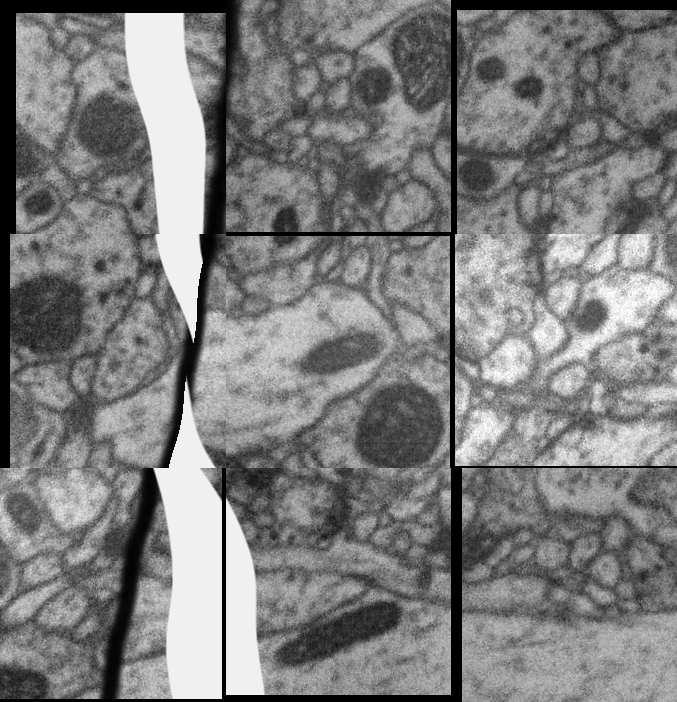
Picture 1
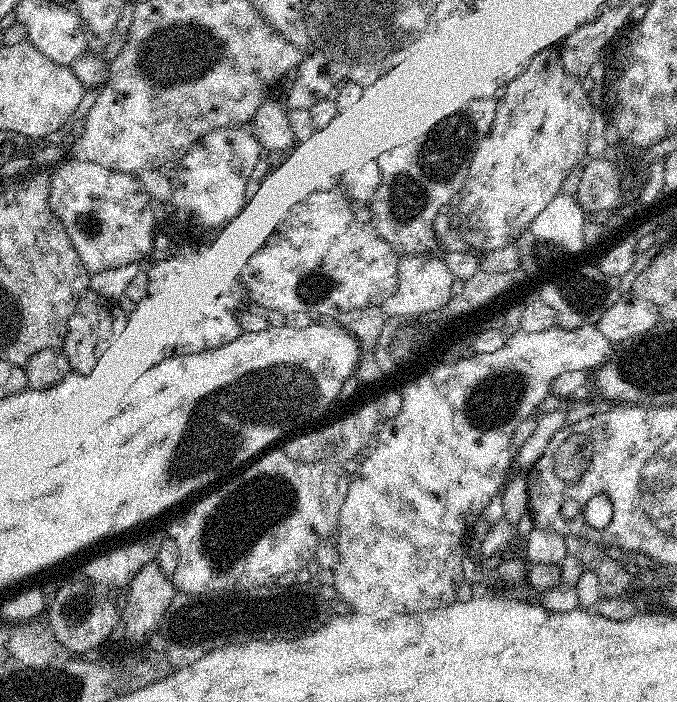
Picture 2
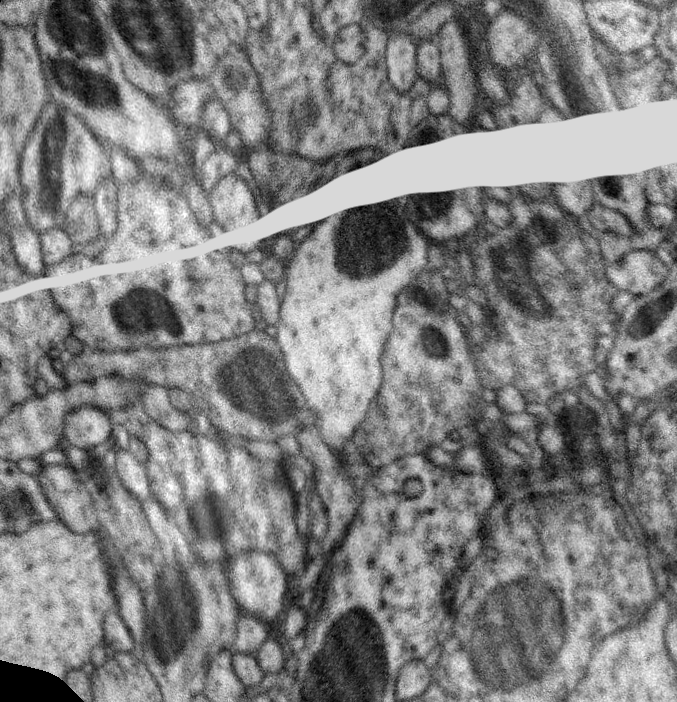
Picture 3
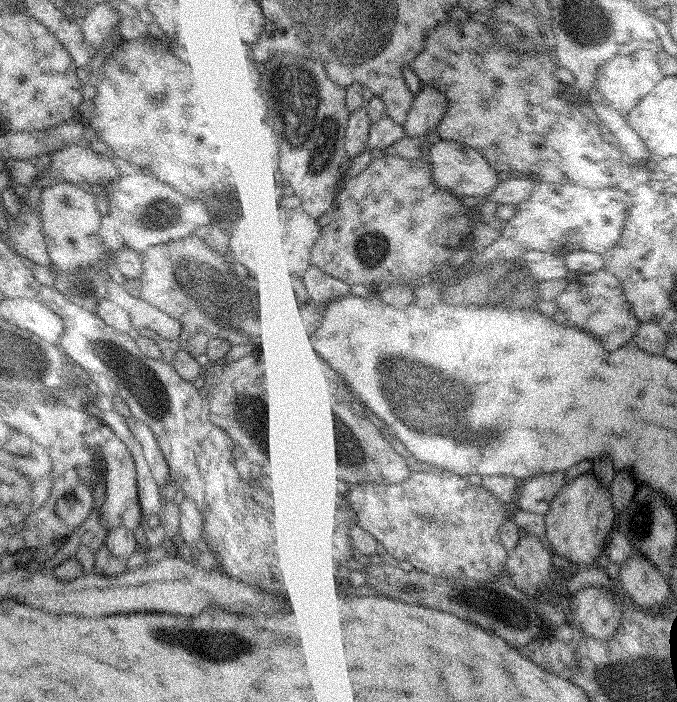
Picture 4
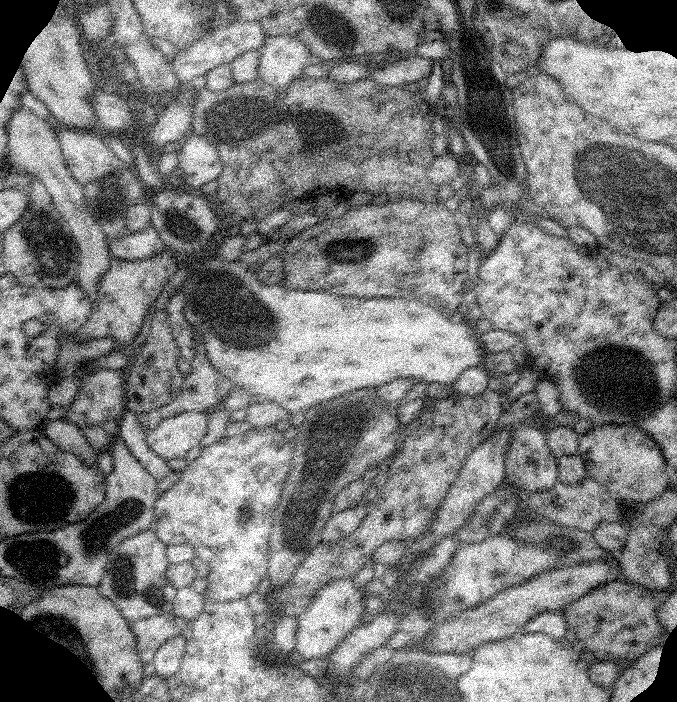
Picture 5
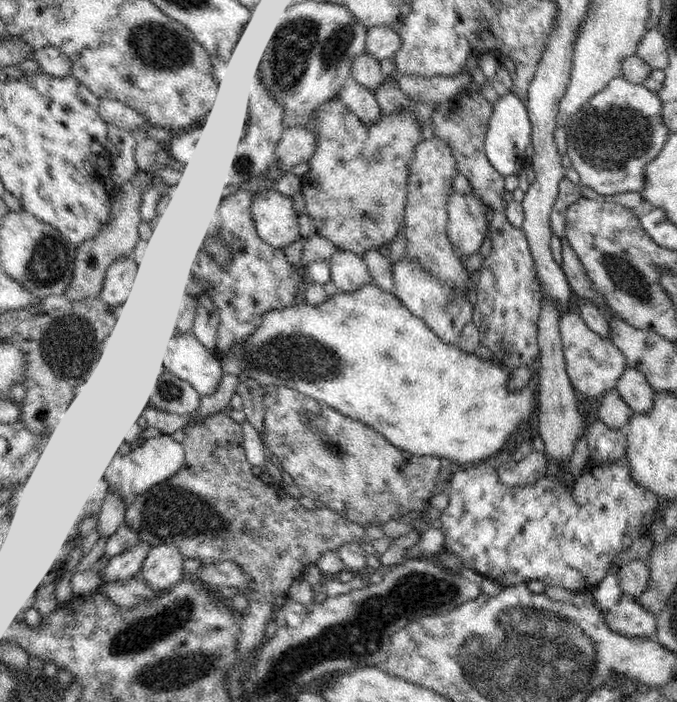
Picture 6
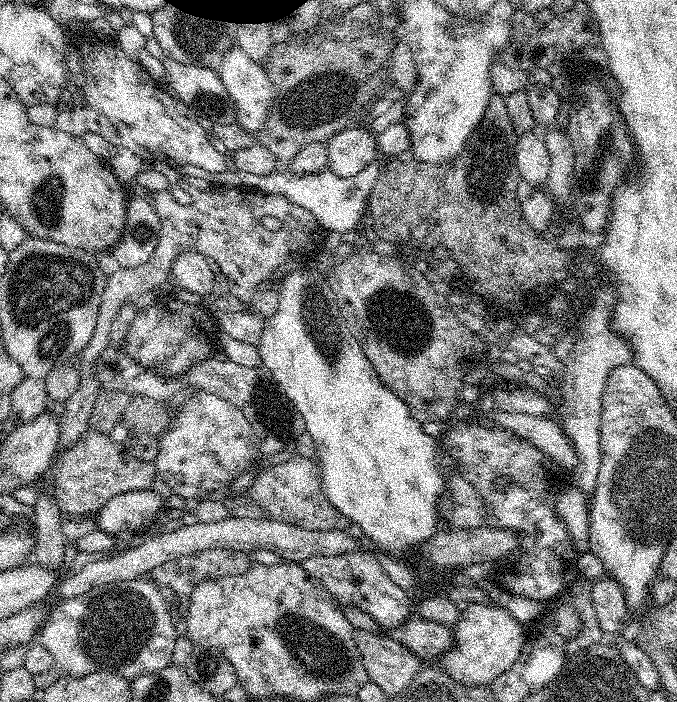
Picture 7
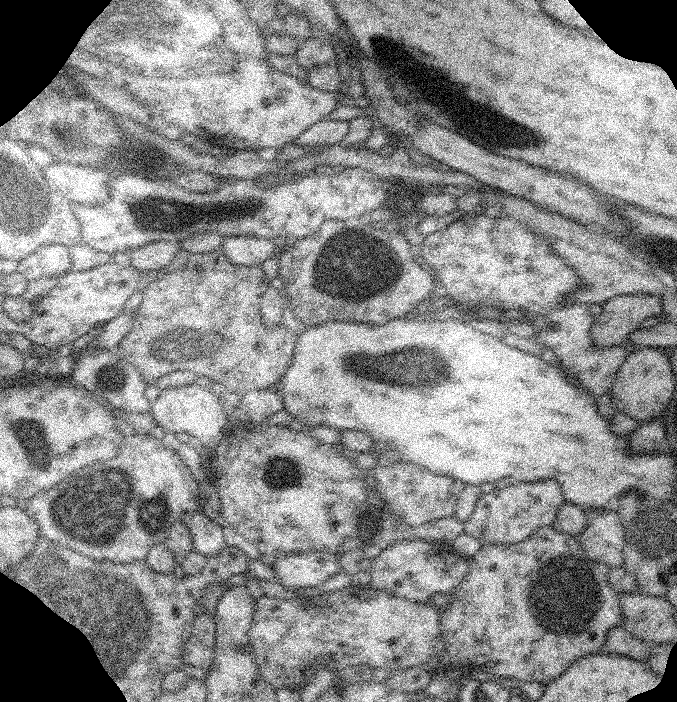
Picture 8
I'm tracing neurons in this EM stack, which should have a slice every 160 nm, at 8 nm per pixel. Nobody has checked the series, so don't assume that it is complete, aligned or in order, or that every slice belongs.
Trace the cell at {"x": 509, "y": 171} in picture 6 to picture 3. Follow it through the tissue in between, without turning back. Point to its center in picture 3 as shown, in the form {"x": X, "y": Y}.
{"x": 87, "y": 428}

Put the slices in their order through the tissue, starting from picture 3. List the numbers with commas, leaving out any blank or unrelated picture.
3, 5, 6, 7, 1, 8, 4, 2

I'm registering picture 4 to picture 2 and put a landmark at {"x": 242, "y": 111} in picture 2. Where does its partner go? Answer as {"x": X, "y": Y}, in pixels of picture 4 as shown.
{"x": 447, "y": 117}

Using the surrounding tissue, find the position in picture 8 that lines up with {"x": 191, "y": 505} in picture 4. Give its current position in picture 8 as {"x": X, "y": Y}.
{"x": 351, "y": 159}

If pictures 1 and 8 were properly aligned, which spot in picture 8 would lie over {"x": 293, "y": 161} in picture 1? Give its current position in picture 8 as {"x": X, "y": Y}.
{"x": 242, "y": 525}

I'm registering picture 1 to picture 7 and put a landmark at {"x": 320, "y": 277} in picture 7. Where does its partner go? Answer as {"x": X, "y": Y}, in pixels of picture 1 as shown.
{"x": 427, "y": 349}

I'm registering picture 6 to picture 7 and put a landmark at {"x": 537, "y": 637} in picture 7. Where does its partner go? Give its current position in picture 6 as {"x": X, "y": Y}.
{"x": 653, "y": 541}

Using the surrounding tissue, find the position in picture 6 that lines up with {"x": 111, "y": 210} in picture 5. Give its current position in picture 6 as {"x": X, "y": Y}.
{"x": 75, "y": 339}

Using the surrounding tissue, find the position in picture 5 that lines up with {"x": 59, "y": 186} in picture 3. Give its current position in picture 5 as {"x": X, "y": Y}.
{"x": 152, "y": 595}

